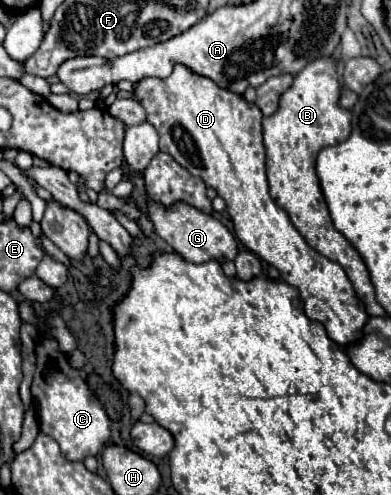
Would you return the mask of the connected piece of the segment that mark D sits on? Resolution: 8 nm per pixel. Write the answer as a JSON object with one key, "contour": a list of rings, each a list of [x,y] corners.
{"contour":[[[181,63],[173,67],[173,73],[167,79],[145,77],[133,85],[133,99],[143,105],[147,121],[157,129],[161,151],[169,153],[181,167],[203,179],[207,187],[213,187],[217,195],[225,199],[239,241],[277,267],[281,277],[299,289],[307,317],[321,321],[337,345],[349,347],[359,341],[369,315],[347,273],[339,263],[309,247],[291,225],[287,213],[277,207],[269,195],[261,109],[255,103],[249,105],[243,95],[221,89],[209,81],[209,77],[201,77]]]}

